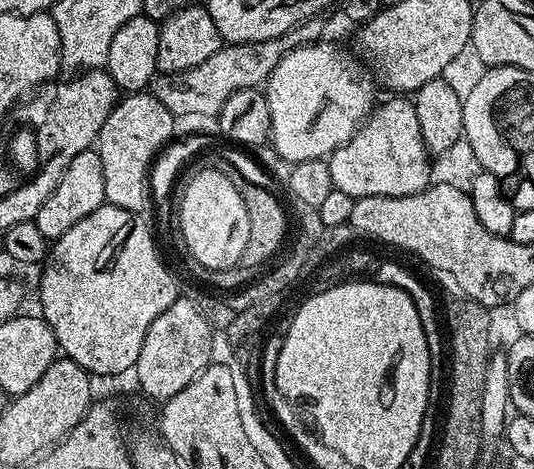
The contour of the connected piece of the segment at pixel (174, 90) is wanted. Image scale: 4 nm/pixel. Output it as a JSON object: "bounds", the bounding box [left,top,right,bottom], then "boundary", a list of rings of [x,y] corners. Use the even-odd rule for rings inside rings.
{"bounds":[150,16,325,117],"boundary":[[[319,16],[310,17],[290,29],[284,36],[272,40],[258,40],[248,44],[225,44],[218,49],[217,53],[210,55],[204,63],[197,64],[188,71],[155,76],[150,91],[174,116],[201,114],[215,117],[236,91],[253,89],[265,84],[277,63],[280,63],[280,59],[288,51],[321,40],[325,34],[322,20],[323,18]]]}

